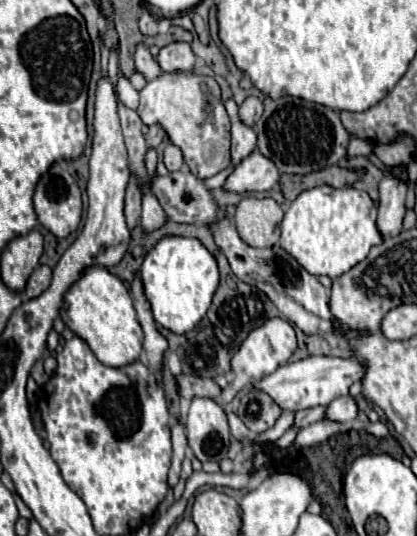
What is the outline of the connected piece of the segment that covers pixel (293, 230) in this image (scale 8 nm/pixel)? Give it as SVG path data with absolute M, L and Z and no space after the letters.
M313 187L303 191L285 211L281 223L281 247L315 277L341 277L361 263L371 247L383 241L376 225L377 209L365 191L353 187Z

